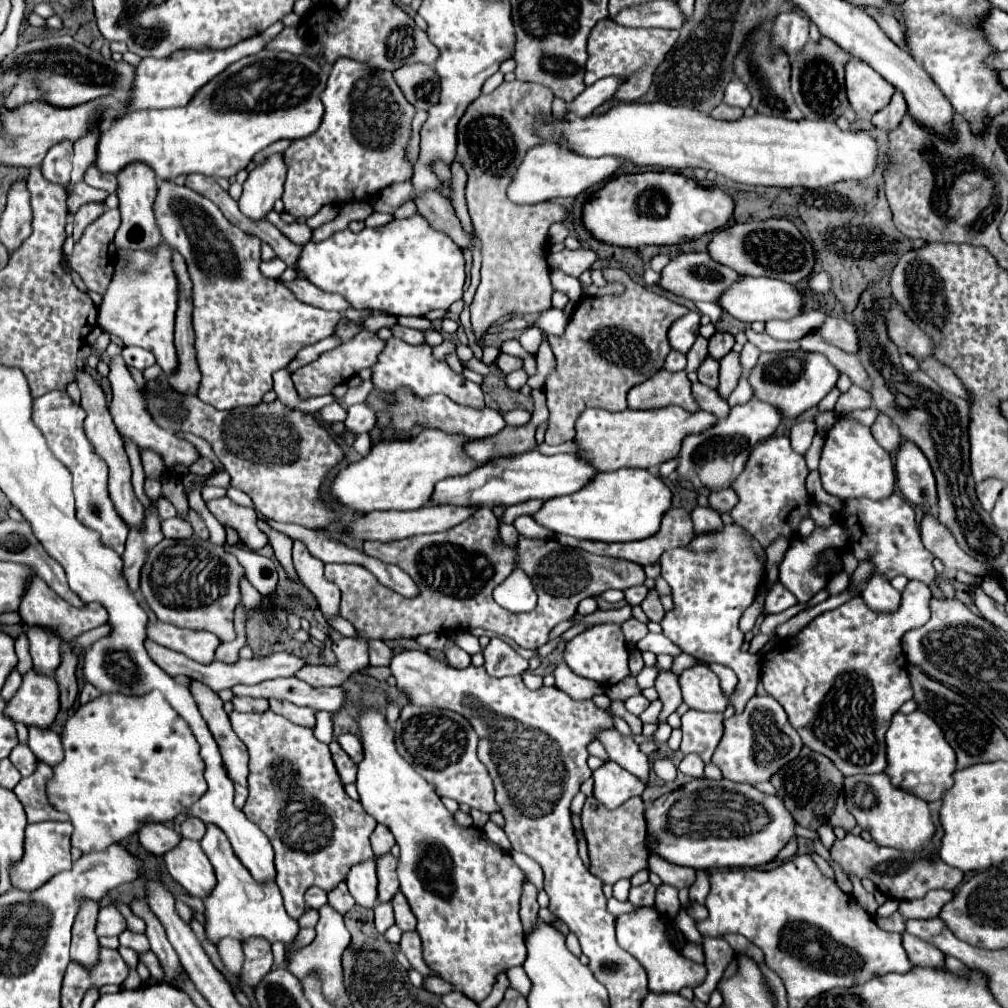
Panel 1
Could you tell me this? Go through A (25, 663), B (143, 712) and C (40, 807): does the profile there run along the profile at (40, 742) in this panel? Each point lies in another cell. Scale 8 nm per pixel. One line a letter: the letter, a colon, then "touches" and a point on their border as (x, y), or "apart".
A: apart
B: touches (63, 752)
C: touches (45, 763)

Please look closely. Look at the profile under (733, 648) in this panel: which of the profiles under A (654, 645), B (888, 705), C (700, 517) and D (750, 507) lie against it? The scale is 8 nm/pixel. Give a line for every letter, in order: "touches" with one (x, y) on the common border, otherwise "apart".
A: touches (671, 642)
B: touches (760, 671)
C: touches (711, 530)
D: touches (744, 528)

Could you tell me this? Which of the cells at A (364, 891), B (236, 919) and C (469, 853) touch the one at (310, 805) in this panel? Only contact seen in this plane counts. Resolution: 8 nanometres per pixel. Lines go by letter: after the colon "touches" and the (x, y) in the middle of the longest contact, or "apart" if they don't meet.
A: touches (355, 864)
B: touches (283, 901)
C: touches (367, 812)

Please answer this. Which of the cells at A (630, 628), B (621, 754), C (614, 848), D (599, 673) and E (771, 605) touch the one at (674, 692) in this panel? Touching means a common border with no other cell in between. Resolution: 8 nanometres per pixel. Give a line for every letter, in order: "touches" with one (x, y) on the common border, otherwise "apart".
A: apart
B: apart
C: apart
D: apart
E: apart

